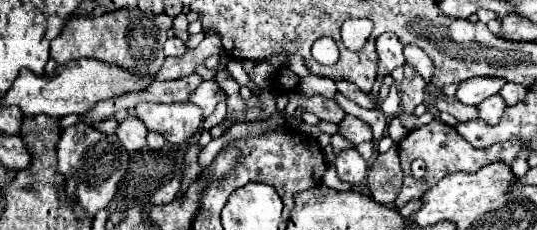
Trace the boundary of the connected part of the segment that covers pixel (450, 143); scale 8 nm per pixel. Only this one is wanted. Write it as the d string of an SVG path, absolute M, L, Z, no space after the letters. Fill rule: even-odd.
M435 117L431 123L409 131L401 141L399 141L399 157L401 157L401 167L403 167L403 187L395 199L397 207L407 205L413 199L423 197L423 193L427 193L427 189L431 189L433 185L437 185L445 175L455 173L455 171L465 171L465 173L473 173L479 171L481 167L493 163L493 161L505 161L505 163L513 163L517 151L519 151L519 141L503 141L497 143L493 147L487 149L475 149L473 145L467 145L467 141L463 137L459 137L459 133L455 133L455 127L445 125L439 117ZM415 159L423 159L427 165L427 173L425 179L413 179L411 175L411 163Z

